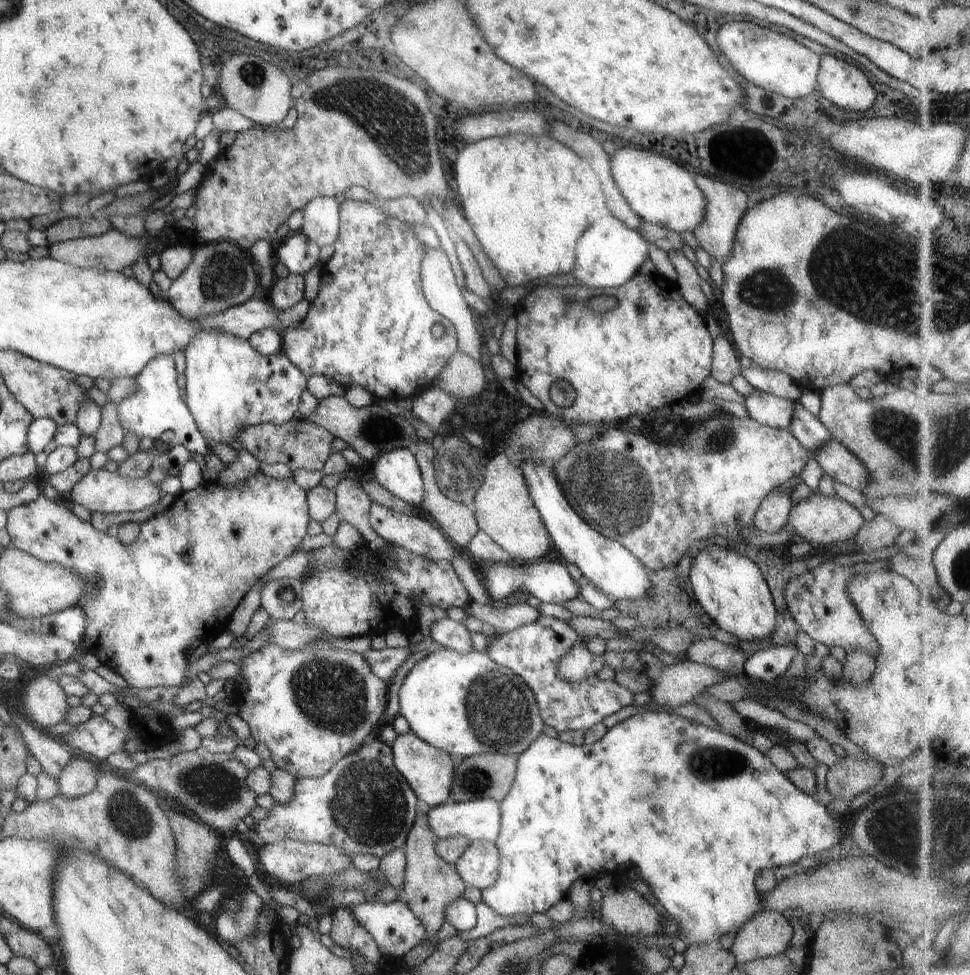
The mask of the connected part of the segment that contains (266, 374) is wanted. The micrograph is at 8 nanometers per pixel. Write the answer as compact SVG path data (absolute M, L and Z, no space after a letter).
M209 330L209 332L197 332L185 346L183 355L185 404L201 436L207 440L208 447L211 444L229 444L243 428L247 428L247 425L263 423L279 425L297 418L299 396L306 389L307 379L289 362L287 355L282 351L261 356L243 338L235 338L219 330Z

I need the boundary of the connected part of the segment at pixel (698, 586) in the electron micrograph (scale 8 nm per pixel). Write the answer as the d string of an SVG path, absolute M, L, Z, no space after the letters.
M711 544L693 558L689 580L695 598L707 616L741 643L743 640L765 640L765 636L773 632L776 610L771 593L759 568L747 556L737 554L732 548L721 548L720 544Z

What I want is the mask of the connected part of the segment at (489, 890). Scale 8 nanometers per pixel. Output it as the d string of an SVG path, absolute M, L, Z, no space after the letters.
M642 711L629 716L607 729L604 736L594 744L578 747L561 742L557 738L539 736L517 755L517 766L513 782L507 794L498 801L499 830L494 840L495 848L499 852L498 874L495 882L480 890L482 901L499 916L519 914L539 915L550 906L568 896L568 890L575 880L590 880L593 882L603 876L603 858L617 866L633 866L640 872L641 880L649 888L649 892L657 899L666 914L677 926L675 936L686 945L701 944L717 941L719 936L737 930L743 922L747 922L761 906L761 893L755 890L753 884L757 872L764 868L779 868L797 862L807 854L821 853L831 846L845 839L849 816L838 819L831 818L825 806L817 804L812 796L801 792L788 777L779 772L774 764L759 750L751 747L750 742L739 740L723 731L712 730L695 721L685 719L675 713Z

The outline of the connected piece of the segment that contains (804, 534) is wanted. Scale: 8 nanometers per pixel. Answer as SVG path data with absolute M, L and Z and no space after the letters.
M812 491L806 498L799 500L795 504L791 504L785 526L774 534L765 534L763 532L758 545L761 547L773 547L776 544L779 547L787 544L794 536L795 538L799 538L800 541L808 542L813 550L826 549L830 544L846 542L853 538L863 522L864 520L857 509L846 501L843 501L843 499L840 499L836 495L829 497L819 494L817 491Z

